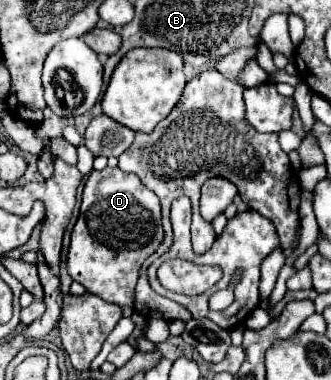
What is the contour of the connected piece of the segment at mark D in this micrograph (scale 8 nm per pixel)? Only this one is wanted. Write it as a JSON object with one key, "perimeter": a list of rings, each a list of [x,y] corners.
{"perimeter":[[[120,167],[92,171],[84,185],[82,207],[66,257],[66,269],[72,281],[82,283],[88,293],[98,295],[108,303],[134,307],[138,271],[164,237],[160,219],[160,201],[136,175],[124,173]]]}

